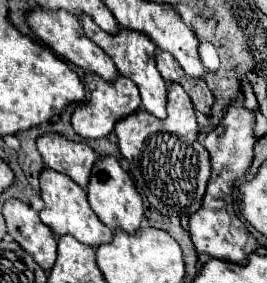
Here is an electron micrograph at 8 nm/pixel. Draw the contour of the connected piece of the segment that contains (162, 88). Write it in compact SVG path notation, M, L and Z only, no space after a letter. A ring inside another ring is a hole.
M80 16L80 22L86 36L112 58L118 72L136 82L142 96L142 106L156 118L166 118L166 80L162 80L154 64L154 52L158 48L154 48L154 44L150 44L150 40L146 40L146 36L142 36L140 32L126 32L126 28L118 28L118 32L110 36L110 32L102 32L102 28L98 28L98 24L94 24L94 20L90 20L88 16Z

